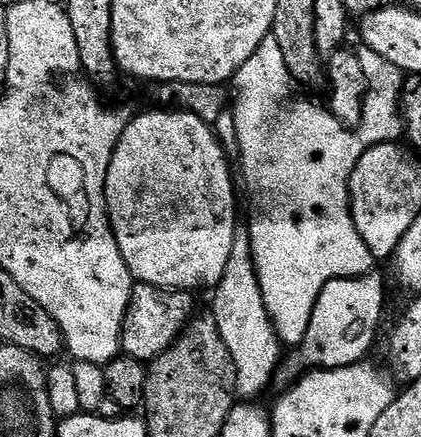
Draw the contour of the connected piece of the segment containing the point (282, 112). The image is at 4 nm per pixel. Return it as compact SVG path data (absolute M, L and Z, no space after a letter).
M272 35L263 38L263 42L259 42L259 50L255 50L255 54L251 54L251 58L247 58L247 62L243 62L243 66L239 66L239 70L233 75L231 81L231 114L233 112L233 132L237 135L237 148L241 151L241 172L245 175L245 184L249 187L249 192L253 195L254 202L257 203L257 217L254 218L253 224L250 223L248 225L249 245L253 251L253 265L257 271L257 281L259 282L259 290L263 294L265 309L269 315L270 322L273 323L273 330L277 334L277 339L282 345L301 345L303 338L307 334L307 326L311 322L311 314L313 313L315 302L319 298L323 286L327 286L327 282L331 282L335 278L355 278L356 276L366 275L372 269L369 267L375 264L371 250L364 244L363 238L360 237L356 226L353 224L353 216L350 212L349 176L352 174L357 160L365 151L375 147L377 144L396 141L398 139L397 135L399 137L402 135L403 117L399 111L399 105L403 91L403 73L400 68L397 68L391 62L379 58L379 54L375 54L370 48L358 47L356 54L359 58L359 66L363 68L363 74L365 75L366 90L361 123L356 125L354 132L357 133L354 136L348 136L345 133L348 132L346 125L334 118L332 112L324 107L321 107L322 109L312 108L311 105L304 104L301 100L285 100L285 91L288 90L290 81L283 75L285 72L284 58L282 51L279 50L278 43L275 42L275 38Z

